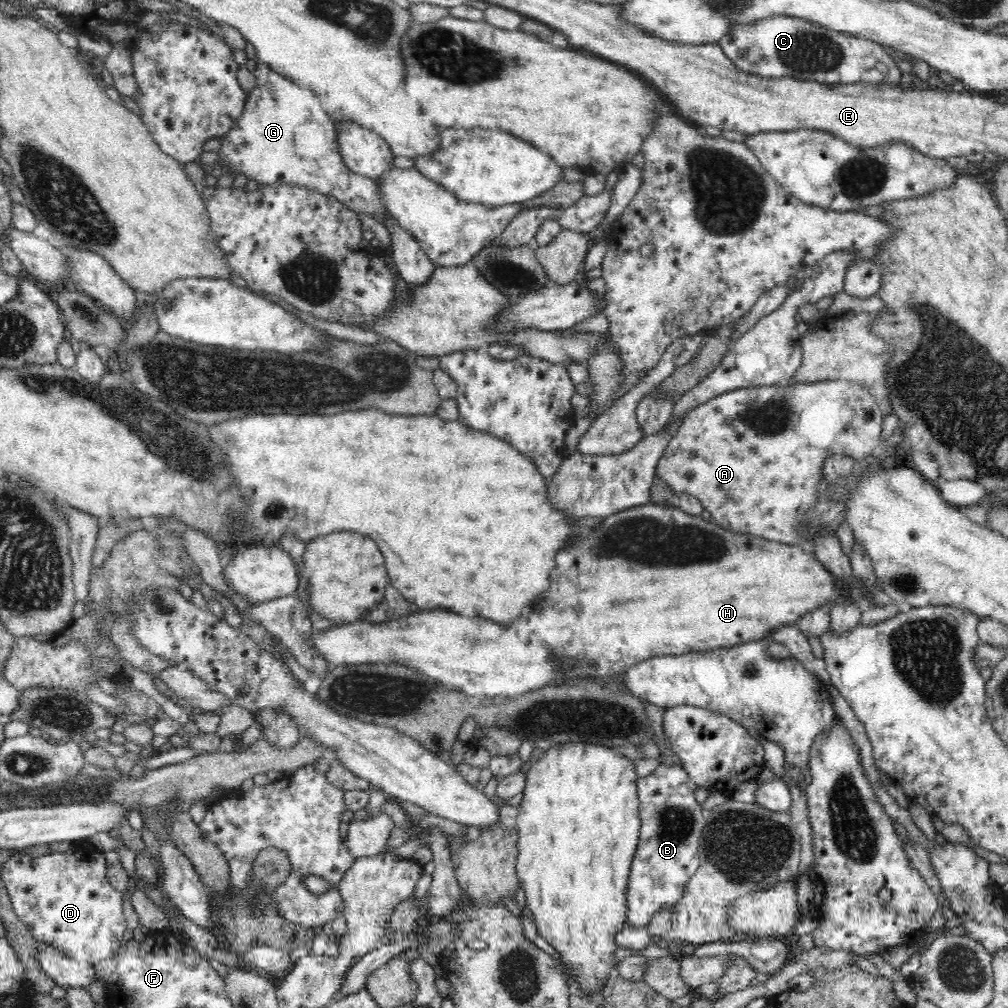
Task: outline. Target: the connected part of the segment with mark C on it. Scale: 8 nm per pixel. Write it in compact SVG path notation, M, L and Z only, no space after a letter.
M773 16L764 20L747 24L734 25L717 40L723 54L738 69L745 73L762 74L762 77L777 79L792 77L801 81L816 81L827 85L846 85L854 82L903 82L906 77L901 72L892 57L888 56L882 44L858 38L857 36L826 29L813 22L788 16Z

